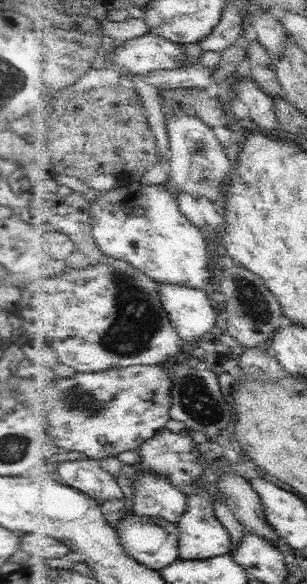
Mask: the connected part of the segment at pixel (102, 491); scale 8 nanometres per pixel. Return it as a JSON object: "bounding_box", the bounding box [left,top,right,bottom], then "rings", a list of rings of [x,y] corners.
{"bounding_box":[58,457,126,507],"rings":[[[88,457],[83,460],[75,460],[75,462],[67,462],[66,458],[62,460],[65,460],[65,462],[60,462],[59,464],[61,464],[61,466],[58,466],[58,470],[61,468],[61,472],[59,472],[60,481],[88,492],[100,501],[104,507],[106,507],[109,500],[115,500],[115,498],[117,498],[117,500],[125,500],[126,492],[120,484],[119,476],[111,474],[109,470],[105,470],[101,465],[102,459]]]}

